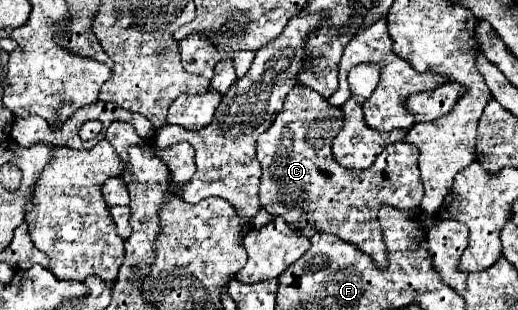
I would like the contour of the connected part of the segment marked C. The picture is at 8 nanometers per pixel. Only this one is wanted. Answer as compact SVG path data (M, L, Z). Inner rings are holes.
M294 85L284 101L284 109L276 115L274 123L258 137L256 153L262 165L262 179L260 179L260 205L270 215L280 215L284 221L294 229L304 229L306 225L314 225L320 231L334 233L344 241L354 243L358 249L368 253L378 267L386 267L386 247L382 241L382 229L378 223L378 209L382 205L394 205L402 211L414 209L420 205L424 189L418 171L418 149L404 141L392 143L378 155L370 169L344 169L332 159L332 139L338 135L340 125L344 121L344 113L340 107L334 107L308 87Z

